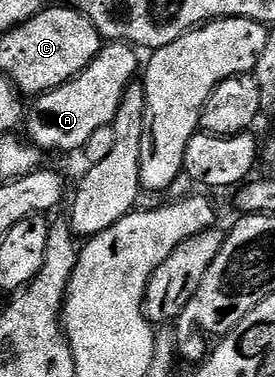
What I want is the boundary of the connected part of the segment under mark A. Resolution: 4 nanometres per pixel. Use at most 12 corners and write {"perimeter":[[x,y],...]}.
{"perimeter":[[105,42],[26,115],[45,153],[79,152],[111,127],[142,63]]}

